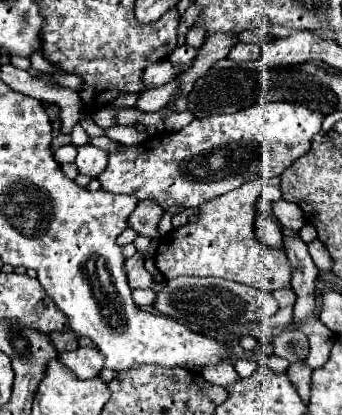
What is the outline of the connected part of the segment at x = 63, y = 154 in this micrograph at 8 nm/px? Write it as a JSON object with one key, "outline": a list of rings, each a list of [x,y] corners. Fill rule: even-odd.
{"outline":[[[67,144],[67,146],[63,146],[63,148],[59,148],[59,150],[55,152],[55,160],[57,160],[59,164],[75,162],[75,156],[77,156],[77,148],[71,146],[71,144]]]}

